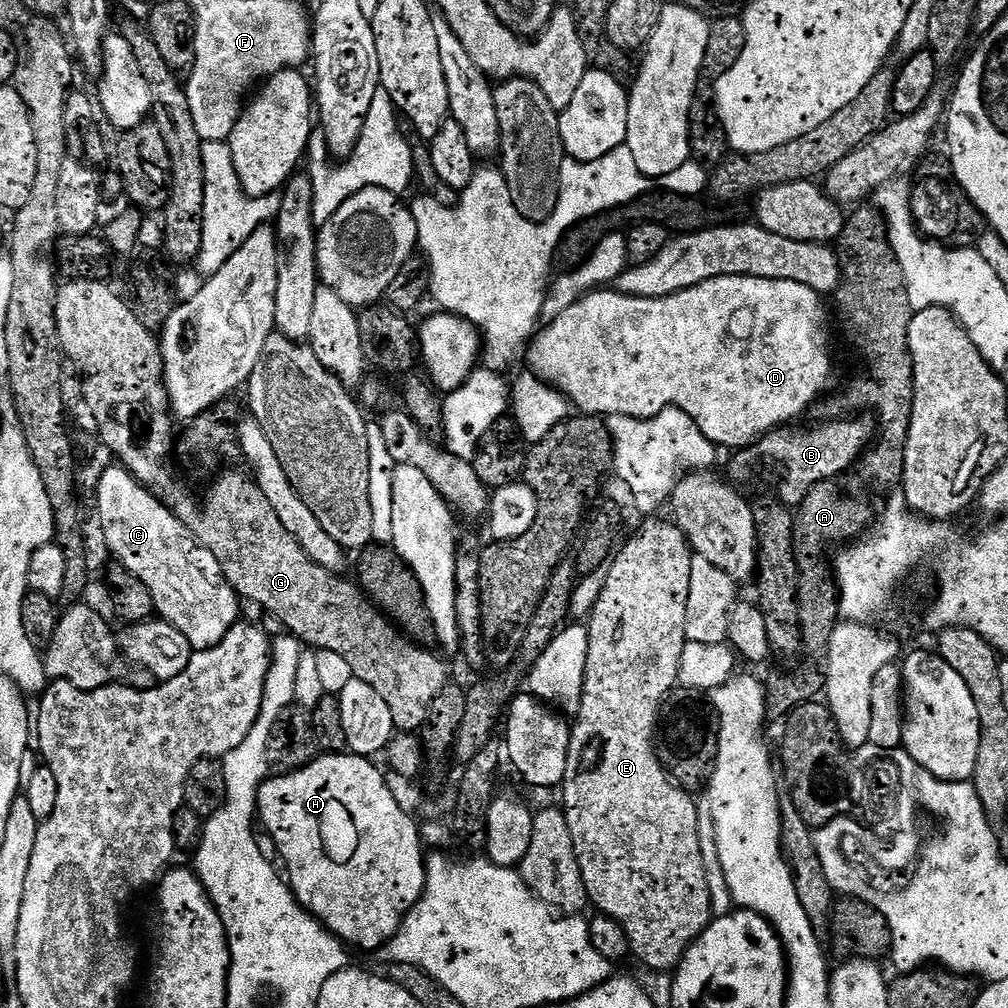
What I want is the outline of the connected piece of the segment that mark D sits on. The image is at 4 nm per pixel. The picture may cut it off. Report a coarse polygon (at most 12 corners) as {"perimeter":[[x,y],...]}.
{"perimeter":[[808,284],[589,291],[539,379],[739,450],[827,390]]}

